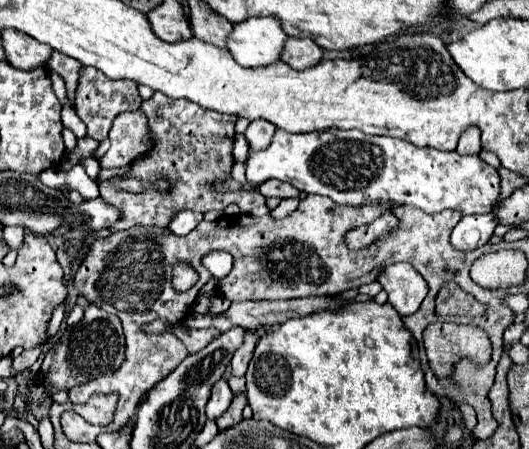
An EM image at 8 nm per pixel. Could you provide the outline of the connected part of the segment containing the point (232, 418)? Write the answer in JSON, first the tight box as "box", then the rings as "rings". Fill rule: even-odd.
{"box":[216,392,248,430],"rings":[[[242,392],[242,394],[236,394],[234,400],[232,400],[232,404],[230,404],[230,408],[216,420],[218,428],[224,430],[224,428],[230,428],[230,426],[238,424],[238,420],[242,420],[242,410],[244,410],[246,404],[248,404],[246,394],[244,394],[244,392]]]}

